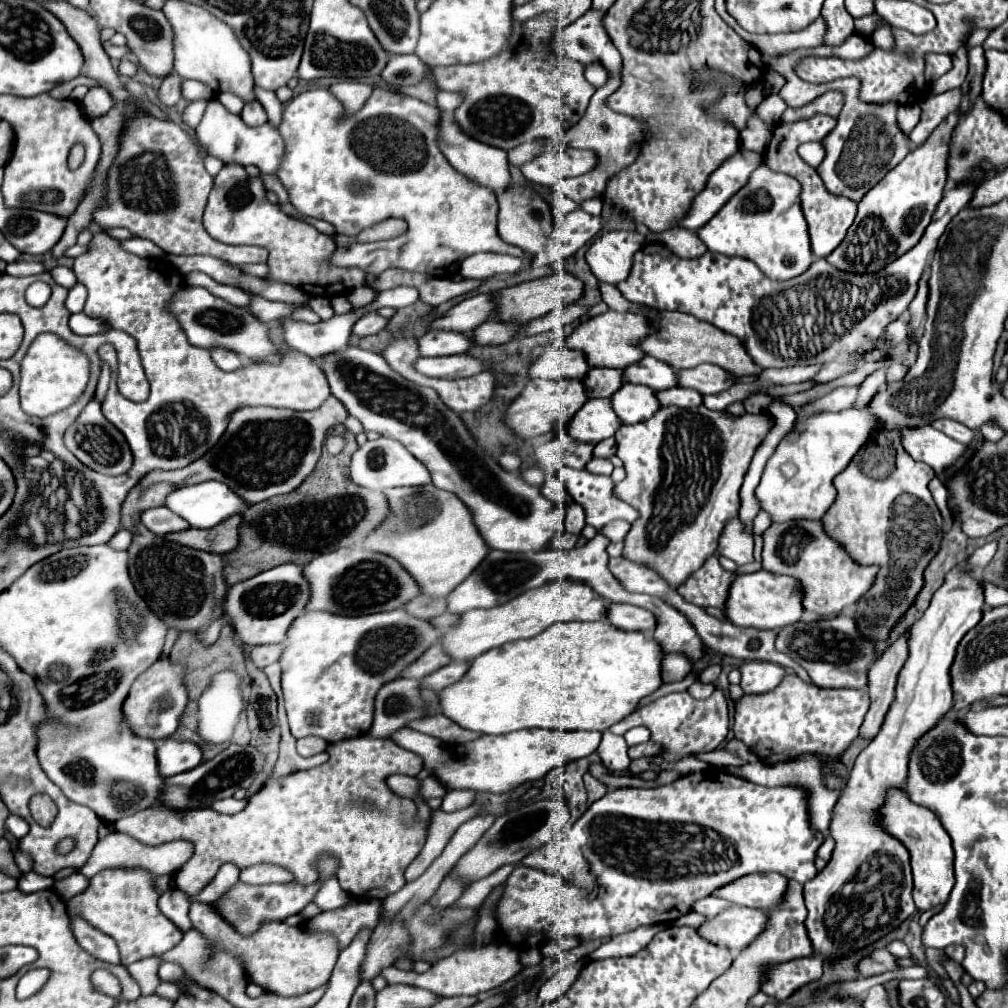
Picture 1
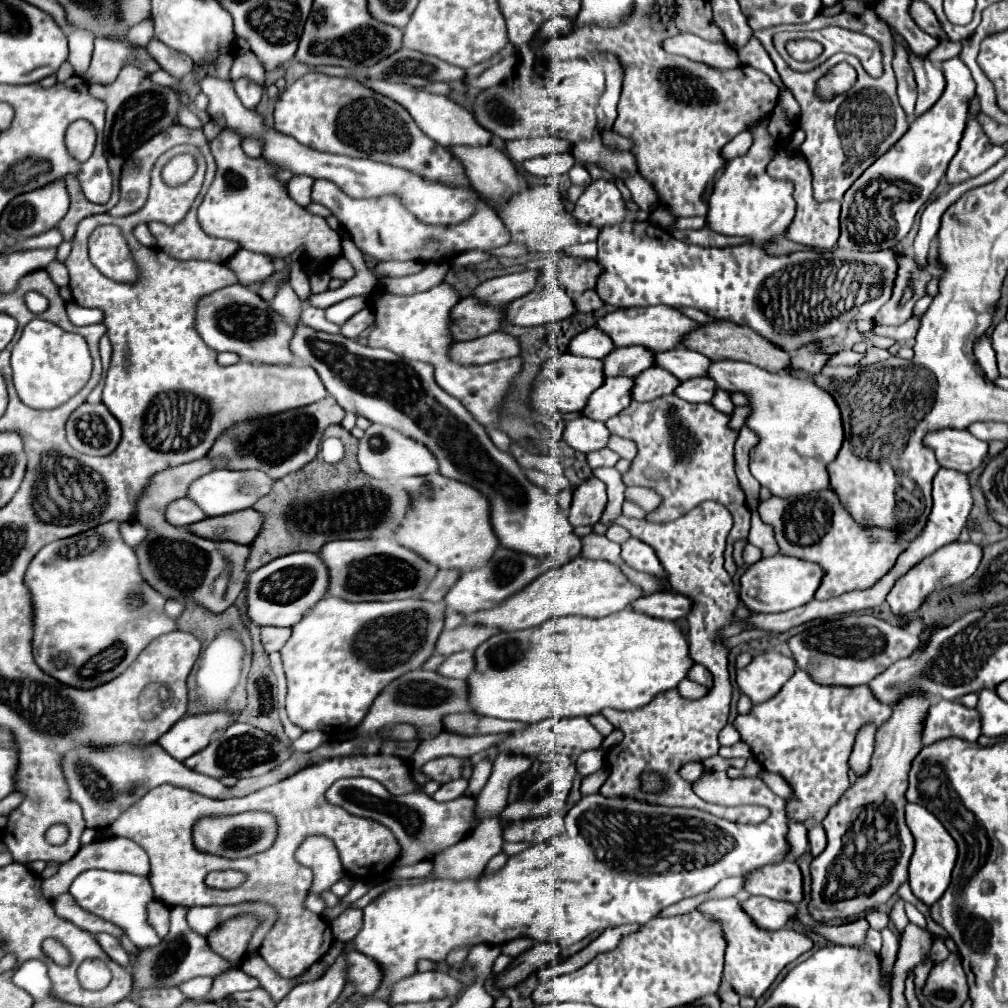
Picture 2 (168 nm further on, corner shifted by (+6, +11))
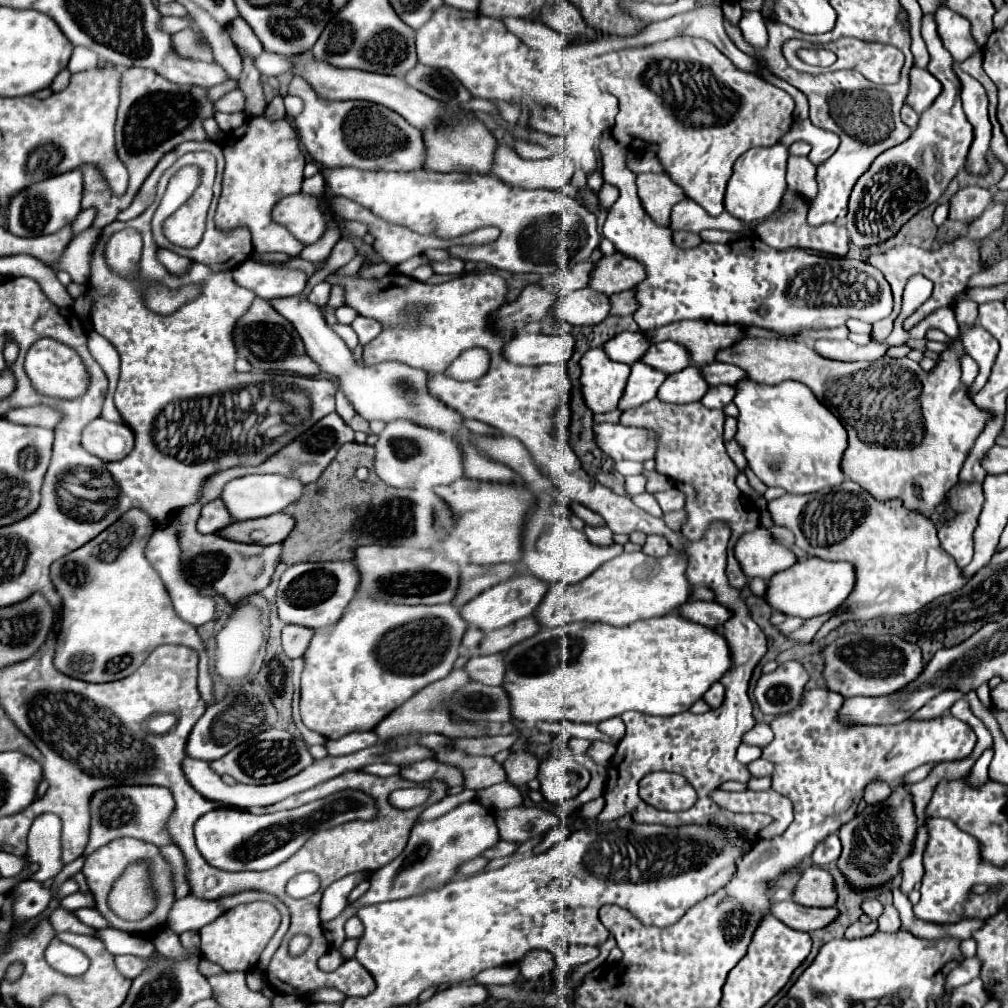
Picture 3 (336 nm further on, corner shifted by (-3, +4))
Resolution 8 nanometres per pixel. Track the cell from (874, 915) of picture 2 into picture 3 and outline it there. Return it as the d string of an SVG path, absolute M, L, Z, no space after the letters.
M865 897L865 899L861 901L861 911L867 913L871 919L877 919L879 913L883 911L883 905L881 905L875 897Z

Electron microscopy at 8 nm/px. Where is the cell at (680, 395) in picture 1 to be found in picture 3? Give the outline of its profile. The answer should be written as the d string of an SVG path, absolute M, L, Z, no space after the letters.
M721 385L721 387L711 387L711 389L703 395L701 403L703 403L705 407L711 407L711 409L723 409L725 405L729 405L729 403L733 401L733 397L735 397L735 387Z

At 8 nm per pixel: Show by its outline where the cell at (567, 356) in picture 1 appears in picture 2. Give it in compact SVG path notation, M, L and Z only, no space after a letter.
M588 328L576 334L568 344L570 354L586 356L586 358L604 358L612 350L614 350L612 340L604 336L604 332L600 332L598 328Z

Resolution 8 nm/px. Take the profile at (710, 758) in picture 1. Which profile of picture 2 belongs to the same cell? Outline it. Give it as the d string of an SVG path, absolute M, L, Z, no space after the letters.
M748 758L746 768L744 770L736 770L736 768L728 768L728 776L756 776L760 772L760 764L754 758Z

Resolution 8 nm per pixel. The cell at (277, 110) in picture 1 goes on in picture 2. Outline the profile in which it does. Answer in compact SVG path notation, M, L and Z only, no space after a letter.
M246 52L244 56L238 56L232 64L232 80L238 80L238 78L248 78L260 86L264 86L264 80L266 80L266 72L264 68L260 68L260 62L256 60L256 56L252 56L252 52Z

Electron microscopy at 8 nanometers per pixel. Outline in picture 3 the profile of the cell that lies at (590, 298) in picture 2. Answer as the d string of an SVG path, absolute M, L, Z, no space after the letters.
M633 289L617 293L617 295L611 295L611 303L613 303L611 315L633 315L637 311L637 307L639 307Z

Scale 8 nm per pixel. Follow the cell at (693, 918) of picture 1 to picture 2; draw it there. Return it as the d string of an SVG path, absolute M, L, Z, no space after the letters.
M724 898L724 900L706 900L696 908L700 914L718 924L722 924L724 940L726 940L726 964L724 964L724 980L740 994L740 996L752 996L760 998L770 984L776 980L776 976L782 972L782 968L790 962L794 962L798 956L814 948L814 942L808 934L798 932L794 928L782 928L782 930L762 930L748 916L742 912L740 902L736 898Z

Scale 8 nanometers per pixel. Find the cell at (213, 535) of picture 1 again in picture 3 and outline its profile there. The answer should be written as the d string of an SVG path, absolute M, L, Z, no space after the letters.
M275 513L269 517L235 521L225 531L219 531L221 537L241 541L241 543L255 543L255 545L273 545L287 539L293 531L295 519L285 513Z

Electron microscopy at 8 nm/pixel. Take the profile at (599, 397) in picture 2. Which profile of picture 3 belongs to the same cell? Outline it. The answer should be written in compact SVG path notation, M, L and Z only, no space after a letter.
M641 361L633 363L625 395L619 401L619 409L625 411L631 407L639 407L641 403L653 399L665 379L667 379L667 375L663 371L657 371Z

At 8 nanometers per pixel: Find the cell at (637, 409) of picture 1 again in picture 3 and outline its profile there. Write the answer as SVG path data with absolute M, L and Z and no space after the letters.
M689 365L685 371L673 373L659 387L657 397L665 403L693 403L707 393L709 385L705 383L697 365Z

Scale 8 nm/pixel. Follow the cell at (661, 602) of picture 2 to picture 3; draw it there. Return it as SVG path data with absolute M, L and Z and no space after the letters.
M717 601L685 603L685 607L681 607L679 613L683 617L687 617L689 621L695 621L695 623L701 623L701 625L707 625L707 627L719 627L731 617L731 611Z

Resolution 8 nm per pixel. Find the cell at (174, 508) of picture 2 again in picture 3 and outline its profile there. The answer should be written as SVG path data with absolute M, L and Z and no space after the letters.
M213 499L213 501L209 501L209 503L203 505L197 529L201 533L217 533L217 531L225 529L231 523L233 523L233 517L227 511L225 503L221 499Z

